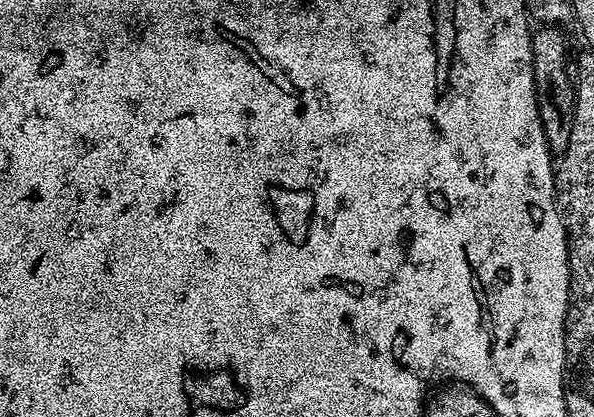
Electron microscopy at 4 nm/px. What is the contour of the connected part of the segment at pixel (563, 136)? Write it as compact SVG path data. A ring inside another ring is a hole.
M543 25L530 35L534 83L538 93L538 107L542 117L544 136L550 145L551 155L561 156L568 148L568 140L574 123L574 95L576 93L572 74L566 71L566 38L562 30L553 25Z

